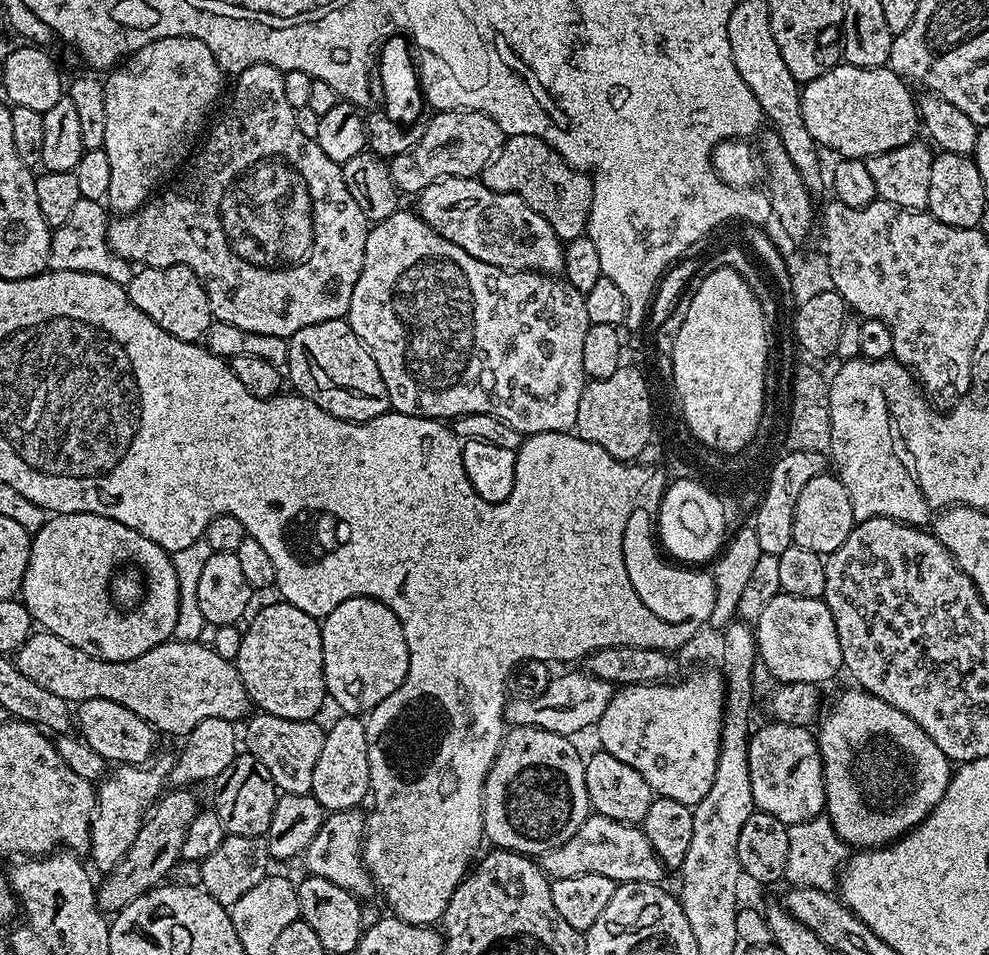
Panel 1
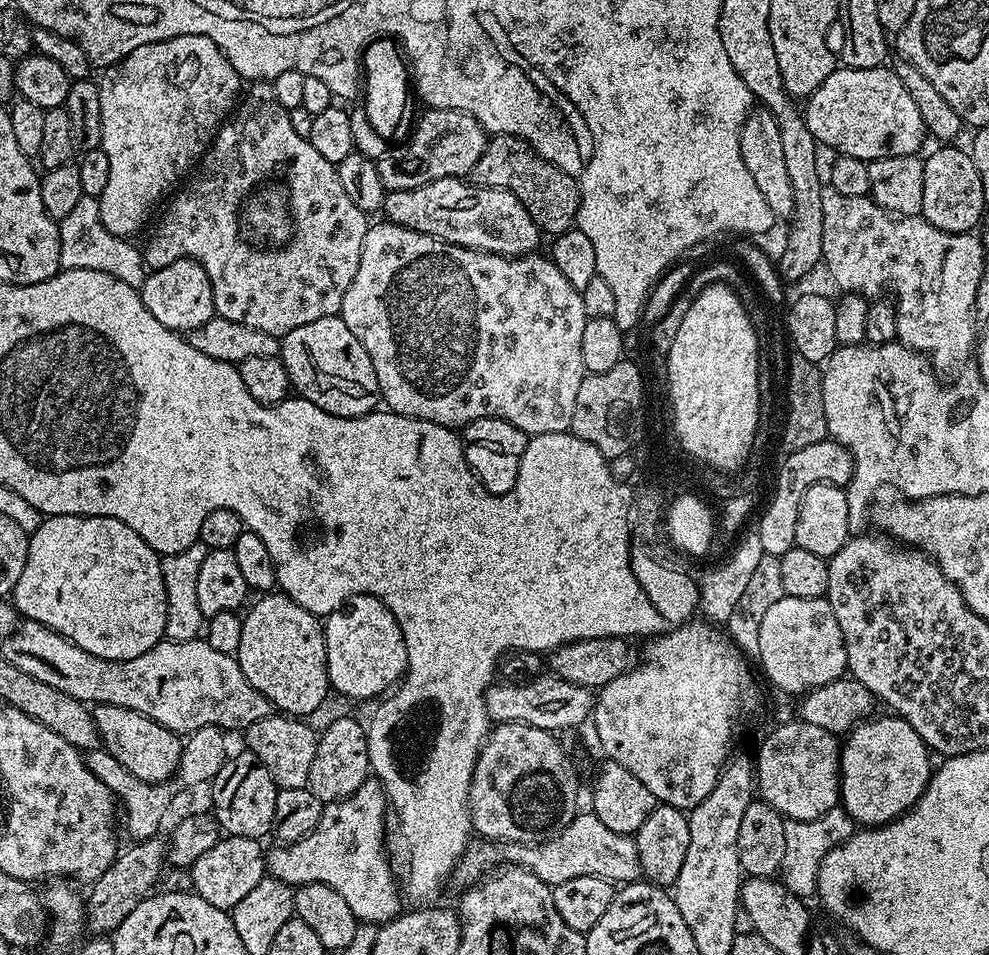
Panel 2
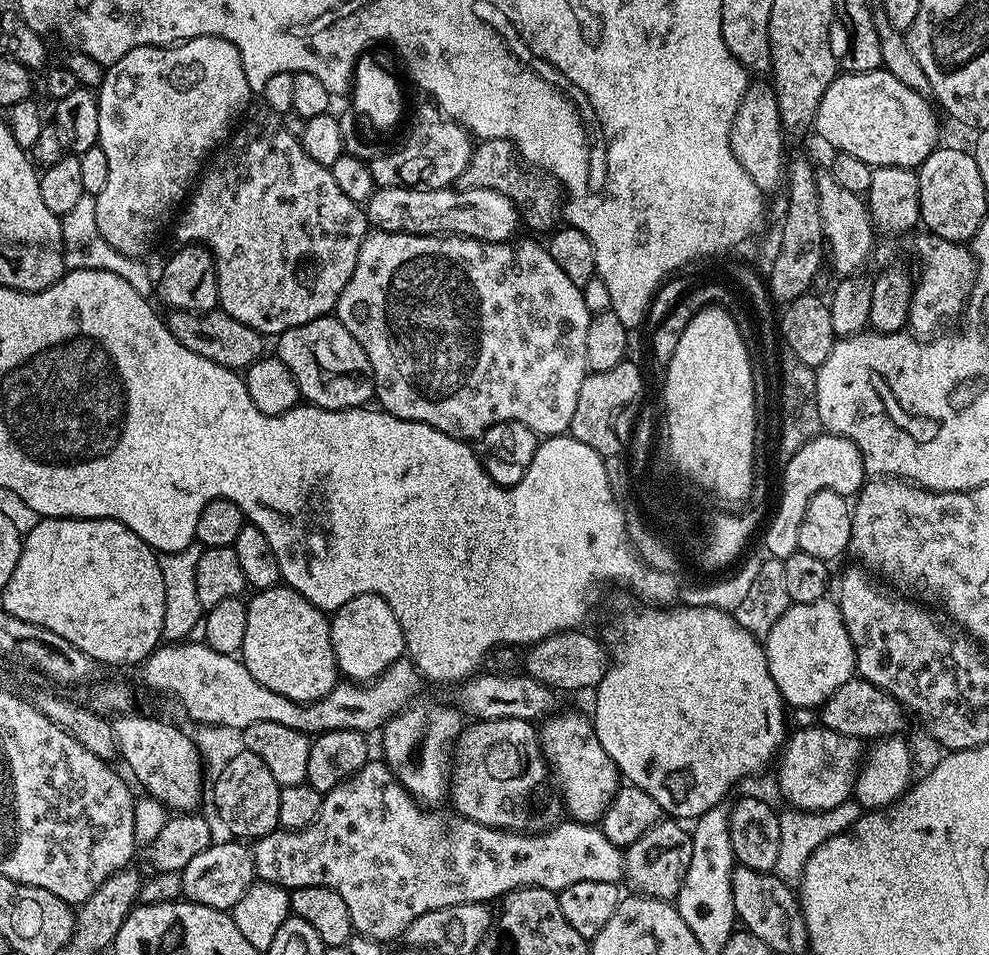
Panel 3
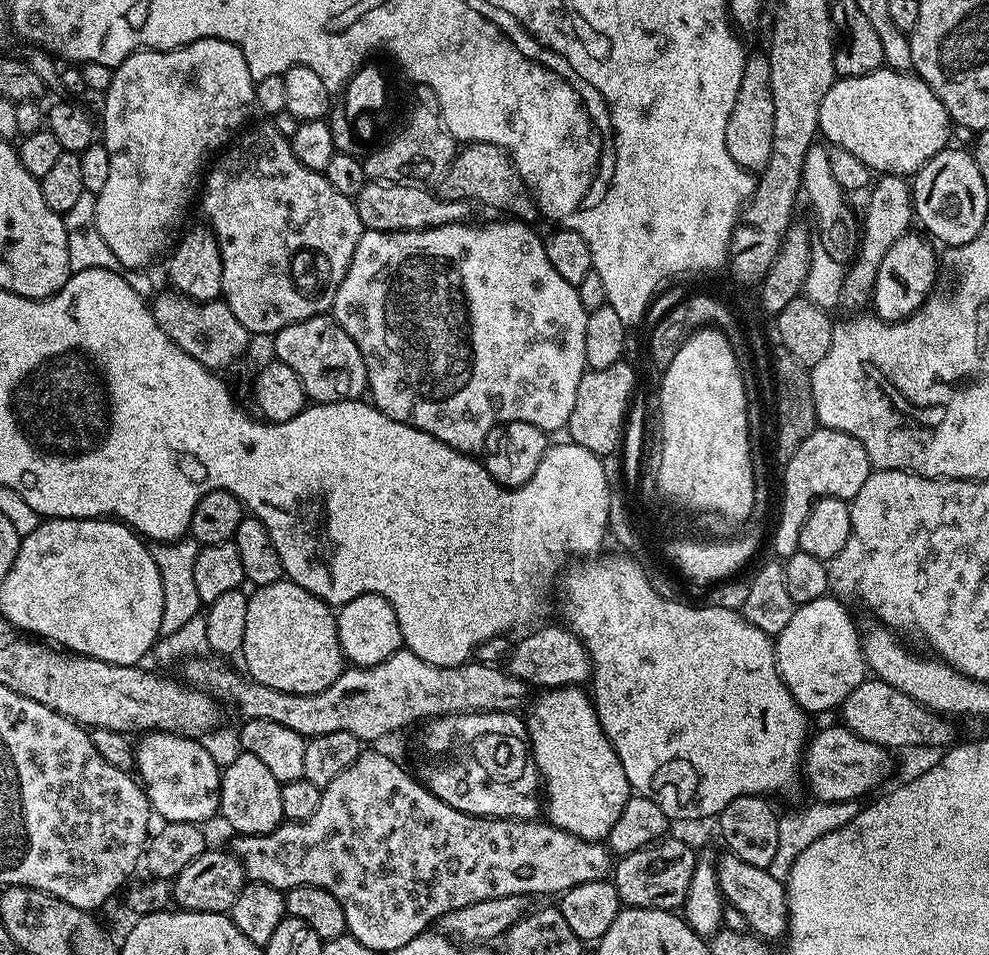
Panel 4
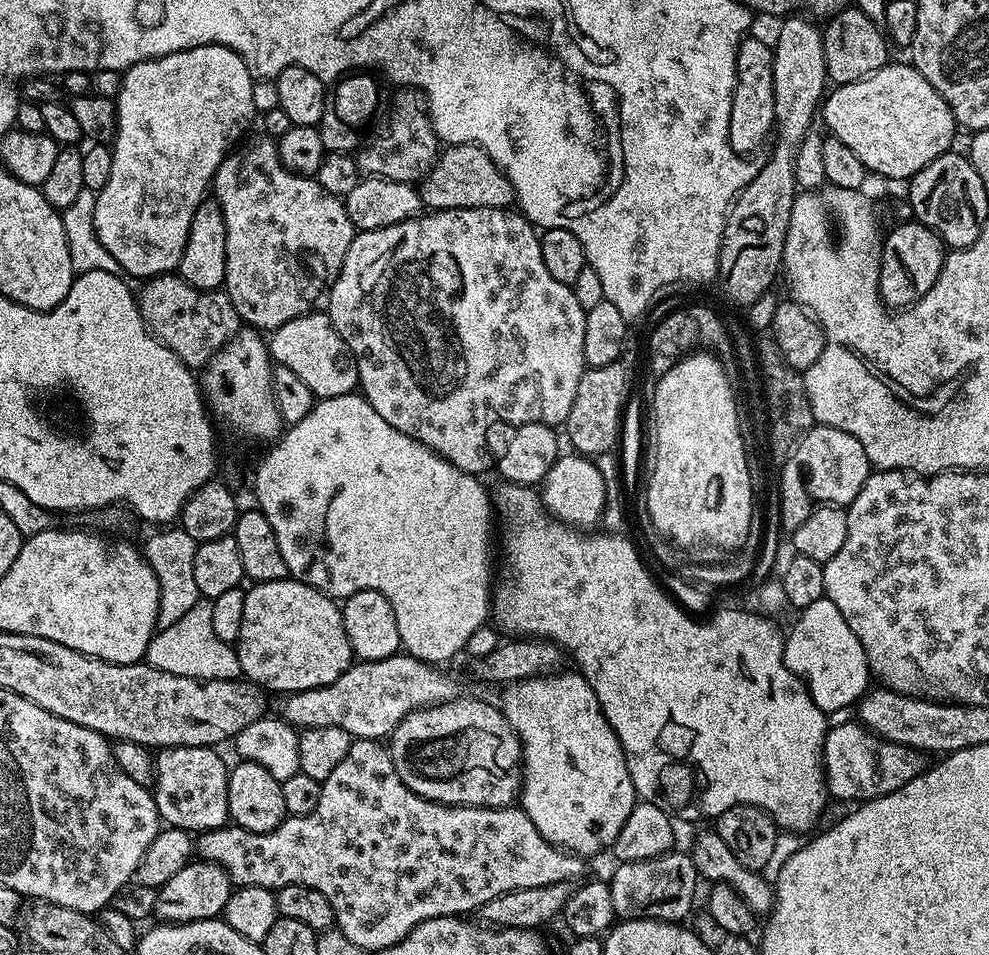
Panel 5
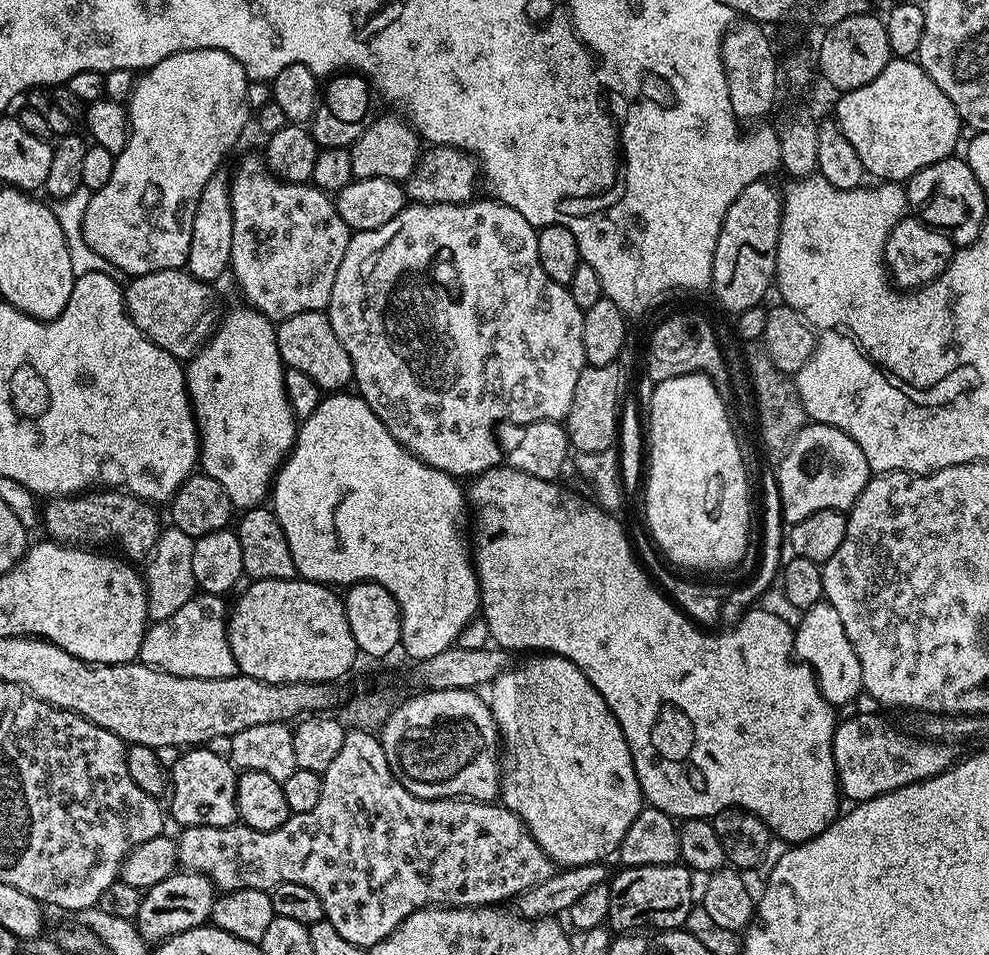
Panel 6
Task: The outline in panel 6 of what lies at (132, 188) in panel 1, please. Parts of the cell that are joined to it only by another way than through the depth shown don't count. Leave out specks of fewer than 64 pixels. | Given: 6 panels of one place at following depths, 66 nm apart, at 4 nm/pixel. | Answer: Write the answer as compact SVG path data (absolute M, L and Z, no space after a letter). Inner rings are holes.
M213 48L179 52L135 77L126 101L130 125L128 141L115 155L109 182L92 193L84 219L86 242L102 254L117 273L128 272L127 275L133 277L187 265L190 234L202 186L217 175L219 168L216 167L239 142L244 123L247 120L249 123L250 109L246 98L249 83L246 70L233 56Z

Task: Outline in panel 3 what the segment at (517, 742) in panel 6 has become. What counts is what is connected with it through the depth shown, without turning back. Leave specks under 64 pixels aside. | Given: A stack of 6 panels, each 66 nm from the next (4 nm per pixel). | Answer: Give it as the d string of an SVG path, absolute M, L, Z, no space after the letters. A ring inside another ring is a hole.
M562 712L543 721L539 729L540 748L571 819L597 823L622 787L622 777L610 754L602 750L591 719L576 712Z

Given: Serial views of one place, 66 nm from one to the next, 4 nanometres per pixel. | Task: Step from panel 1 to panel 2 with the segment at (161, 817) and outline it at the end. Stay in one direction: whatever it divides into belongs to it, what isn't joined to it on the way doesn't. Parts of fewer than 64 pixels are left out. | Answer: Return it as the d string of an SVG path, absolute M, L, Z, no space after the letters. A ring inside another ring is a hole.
M155 838L133 843L119 853L114 863L97 880L93 880L86 892L86 928L92 934L111 934L116 927L161 883L166 868L166 844Z

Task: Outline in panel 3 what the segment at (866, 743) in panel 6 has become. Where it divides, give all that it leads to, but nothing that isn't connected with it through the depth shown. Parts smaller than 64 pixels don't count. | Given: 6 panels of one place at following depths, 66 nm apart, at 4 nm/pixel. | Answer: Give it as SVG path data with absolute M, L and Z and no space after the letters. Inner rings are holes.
M823 726L815 727L800 728L797 732L795 729L785 739L775 765L781 794L789 800L787 803L791 807L803 808L806 812L830 810L846 802L853 795L856 773L862 763L861 741Z

